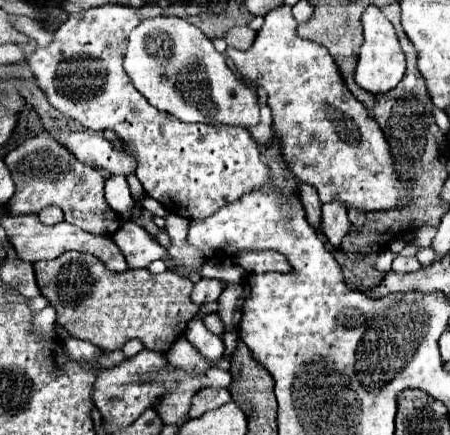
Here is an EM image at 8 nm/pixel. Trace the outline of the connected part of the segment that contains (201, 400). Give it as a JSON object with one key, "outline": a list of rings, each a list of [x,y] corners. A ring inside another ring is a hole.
{"outline":[[[204,388],[192,398],[190,419],[199,418],[212,408],[228,404],[230,400],[232,400],[232,396],[230,396],[230,390],[226,390],[226,388]]]}

